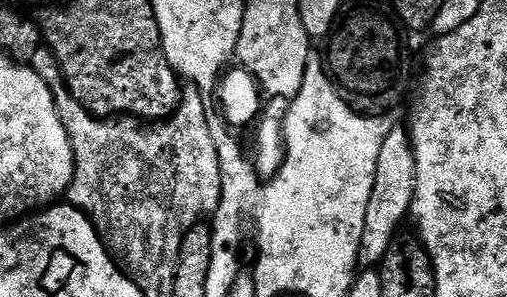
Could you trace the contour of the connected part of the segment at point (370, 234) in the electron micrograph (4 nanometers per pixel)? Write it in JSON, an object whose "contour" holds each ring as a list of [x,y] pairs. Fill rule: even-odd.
{"contour":[[[398,126],[392,127],[381,146],[381,158],[377,158],[377,178],[373,182],[373,194],[369,194],[369,210],[365,210],[365,230],[359,247],[359,264],[375,266],[382,261],[389,246],[395,243],[399,223],[408,219],[415,197],[415,150],[410,135]]]}

